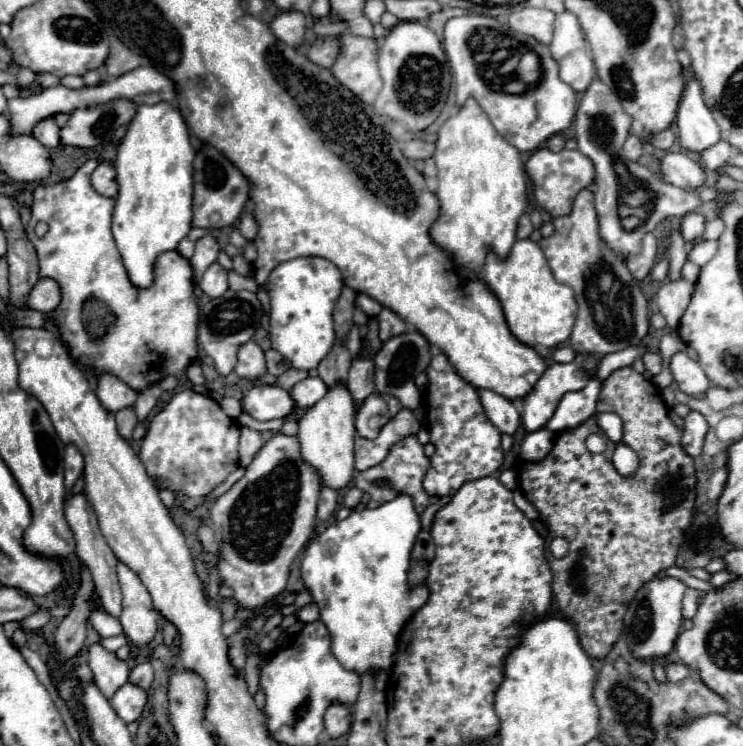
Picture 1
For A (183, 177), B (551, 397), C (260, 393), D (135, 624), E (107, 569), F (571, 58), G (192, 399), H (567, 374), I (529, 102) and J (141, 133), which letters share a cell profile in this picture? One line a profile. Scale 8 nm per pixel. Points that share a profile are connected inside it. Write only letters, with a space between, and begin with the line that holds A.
A J
B H
C
D
E
F
G
I

